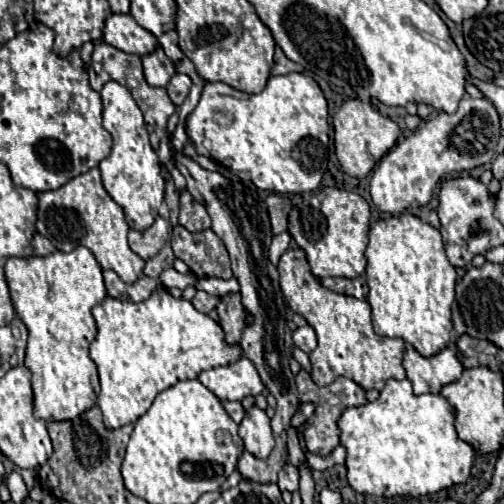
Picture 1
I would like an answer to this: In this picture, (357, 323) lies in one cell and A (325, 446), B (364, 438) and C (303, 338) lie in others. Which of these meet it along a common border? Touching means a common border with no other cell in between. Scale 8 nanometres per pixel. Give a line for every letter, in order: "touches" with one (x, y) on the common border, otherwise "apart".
A: touches (334, 380)
B: touches (392, 378)
C: touches (315, 336)

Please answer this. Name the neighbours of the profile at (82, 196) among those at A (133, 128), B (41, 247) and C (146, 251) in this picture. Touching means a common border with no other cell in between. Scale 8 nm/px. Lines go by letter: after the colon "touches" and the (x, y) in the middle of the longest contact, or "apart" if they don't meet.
A: touches (113, 199)
B: touches (47, 240)
C: touches (131, 248)

